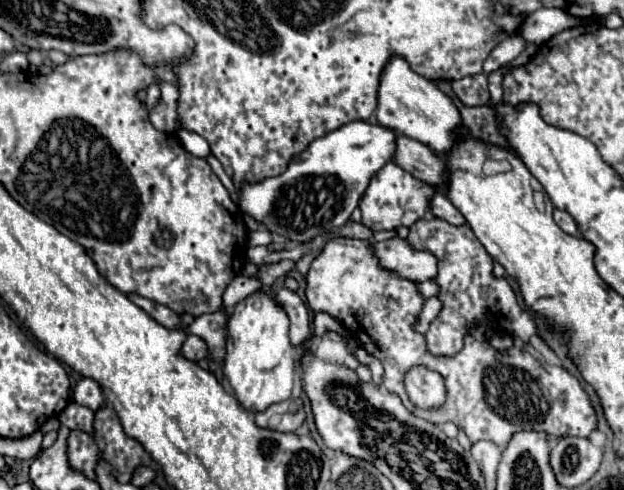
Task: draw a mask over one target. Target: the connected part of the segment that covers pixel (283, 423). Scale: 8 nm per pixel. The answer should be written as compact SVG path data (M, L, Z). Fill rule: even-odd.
M287 399L285 403L271 405L267 411L255 415L255 423L273 431L297 431L307 419L303 399Z

